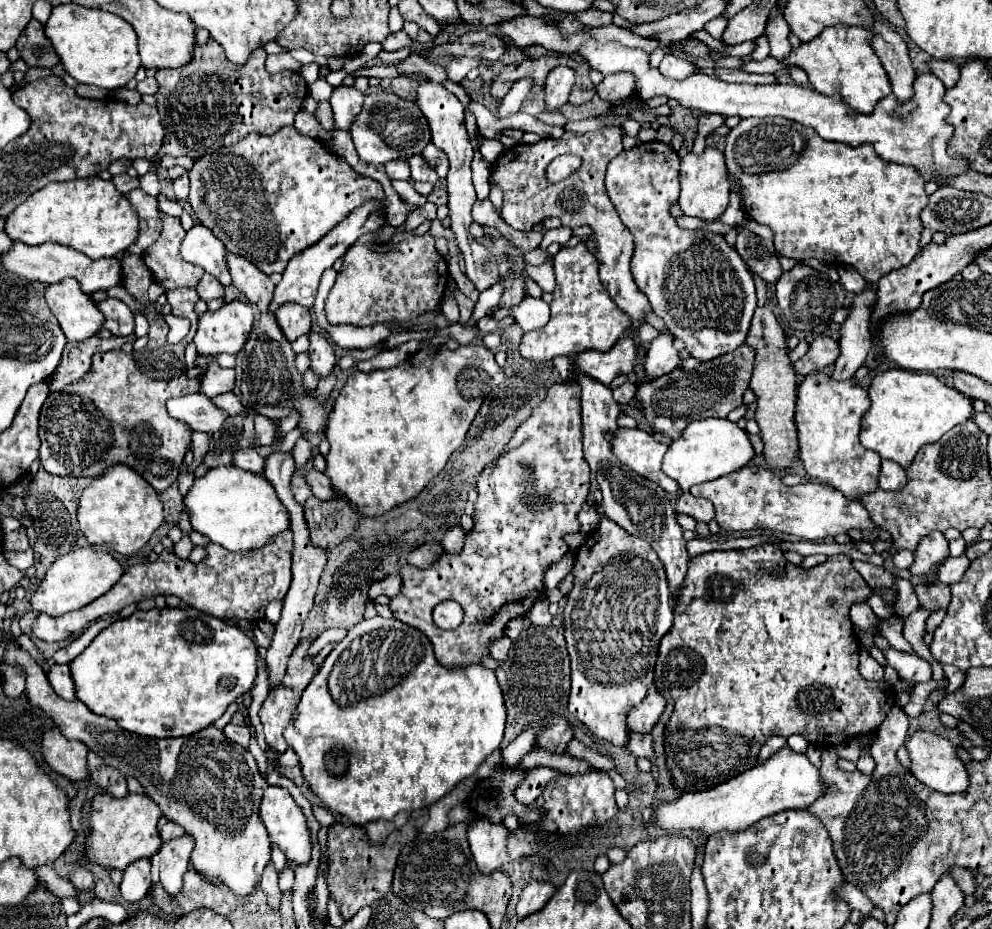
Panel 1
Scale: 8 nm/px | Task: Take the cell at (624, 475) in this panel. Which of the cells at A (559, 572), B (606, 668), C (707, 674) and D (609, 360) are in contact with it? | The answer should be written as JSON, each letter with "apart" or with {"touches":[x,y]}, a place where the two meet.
{"A":"apart","B":{"touches":[649,545]},"C":{"touches":[683,580]},"D":{"touches":[581,418]}}

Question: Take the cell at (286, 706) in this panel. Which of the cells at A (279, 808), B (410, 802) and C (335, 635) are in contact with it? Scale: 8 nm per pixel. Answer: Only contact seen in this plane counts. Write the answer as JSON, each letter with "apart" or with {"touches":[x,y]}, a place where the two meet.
{"A":"apart","B":{"touches":[296,708]},"C":{"touches":[308,649]}}

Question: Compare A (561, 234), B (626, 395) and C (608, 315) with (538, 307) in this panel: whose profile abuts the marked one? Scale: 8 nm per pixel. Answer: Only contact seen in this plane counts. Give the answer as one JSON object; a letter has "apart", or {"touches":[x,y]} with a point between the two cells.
{"A":"apart","B":"apart","C":{"touches":[545,324]}}

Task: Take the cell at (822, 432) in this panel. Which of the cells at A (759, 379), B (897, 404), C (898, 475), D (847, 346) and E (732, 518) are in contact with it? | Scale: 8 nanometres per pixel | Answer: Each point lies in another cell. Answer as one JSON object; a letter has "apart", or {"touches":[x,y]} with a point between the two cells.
{"A":{"touches":[795,422]},"B":{"touches":[861,427]},"C":{"touches":[878,474]},"D":{"touches":[840,379]},"E":{"touches":[835,489]}}

